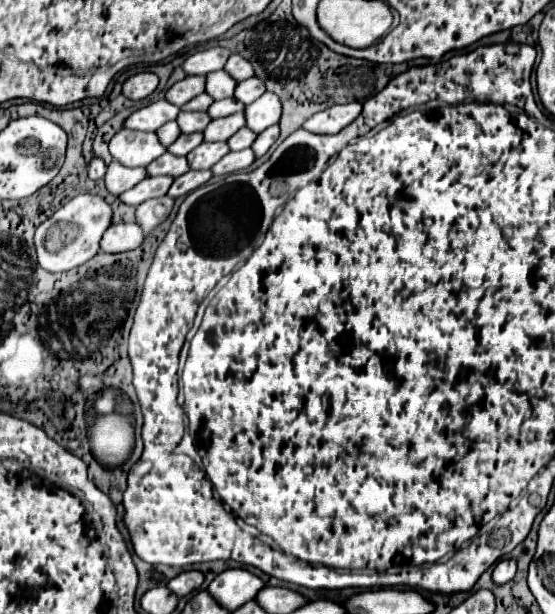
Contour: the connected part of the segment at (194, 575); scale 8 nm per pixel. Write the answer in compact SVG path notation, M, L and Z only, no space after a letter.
M184 571L184 573L180 573L168 581L168 589L174 595L184 597L184 595L190 595L192 591L200 589L202 581L204 581L204 575L200 571Z

